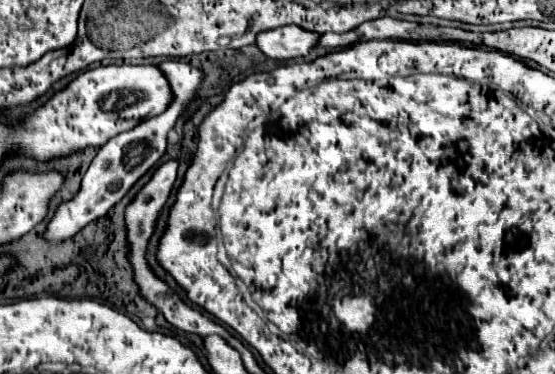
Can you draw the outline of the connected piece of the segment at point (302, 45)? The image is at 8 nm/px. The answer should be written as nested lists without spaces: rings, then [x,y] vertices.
[[[283,25],[259,33],[257,47],[271,59],[297,59],[309,55],[309,51],[317,47],[317,39],[321,39],[321,35],[299,25]]]

